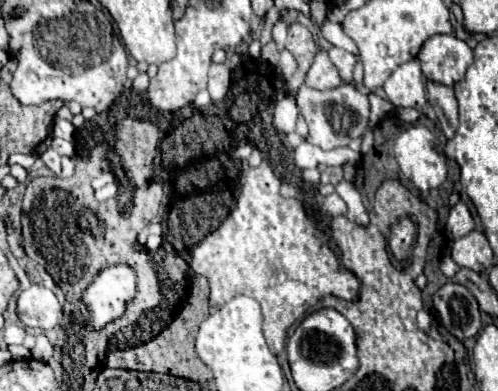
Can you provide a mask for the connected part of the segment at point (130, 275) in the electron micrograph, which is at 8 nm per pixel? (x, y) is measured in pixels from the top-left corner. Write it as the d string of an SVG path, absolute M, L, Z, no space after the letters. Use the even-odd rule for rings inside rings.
M125 266L103 268L83 294L83 302L89 306L93 328L103 328L107 322L121 318L127 300L135 296L135 272Z

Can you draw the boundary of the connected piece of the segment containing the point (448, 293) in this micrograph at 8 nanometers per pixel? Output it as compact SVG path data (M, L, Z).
M447 282L433 296L433 308L439 312L441 324L457 338L477 336L481 330L481 316L475 296L461 284Z

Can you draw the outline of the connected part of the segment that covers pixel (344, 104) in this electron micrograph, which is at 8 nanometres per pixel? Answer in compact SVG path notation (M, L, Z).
M343 84L339 88L325 92L313 90L309 86L301 86L297 92L297 106L309 126L309 142L323 150L347 146L353 138L361 136L361 132L369 122L369 100L353 84Z

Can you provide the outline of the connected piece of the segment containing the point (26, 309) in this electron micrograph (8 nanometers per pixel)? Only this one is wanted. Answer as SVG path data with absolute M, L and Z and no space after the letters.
M29 286L17 296L17 316L29 328L49 330L61 324L63 310L55 294L45 286Z

